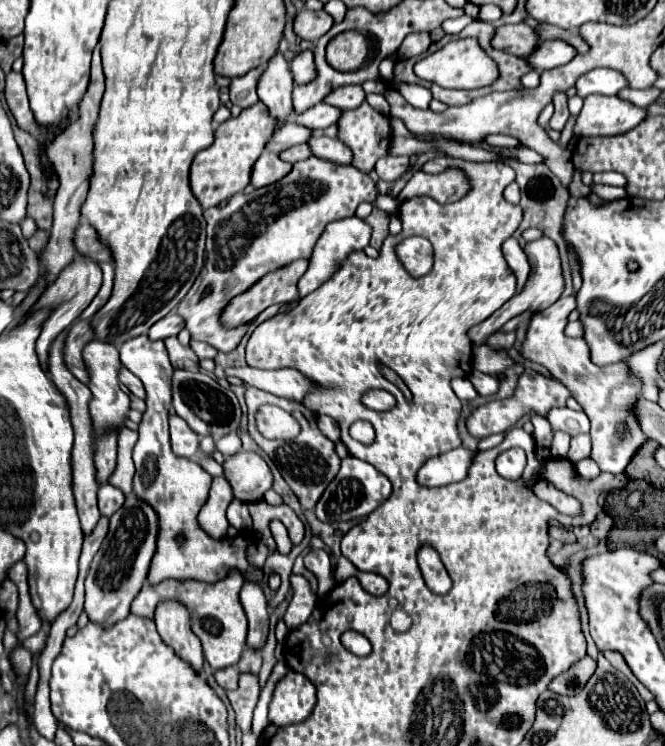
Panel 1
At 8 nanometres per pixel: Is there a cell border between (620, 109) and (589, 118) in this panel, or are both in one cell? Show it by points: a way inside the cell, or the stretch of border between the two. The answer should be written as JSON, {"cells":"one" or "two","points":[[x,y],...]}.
{"cells":"one","points":[[605,113]]}

